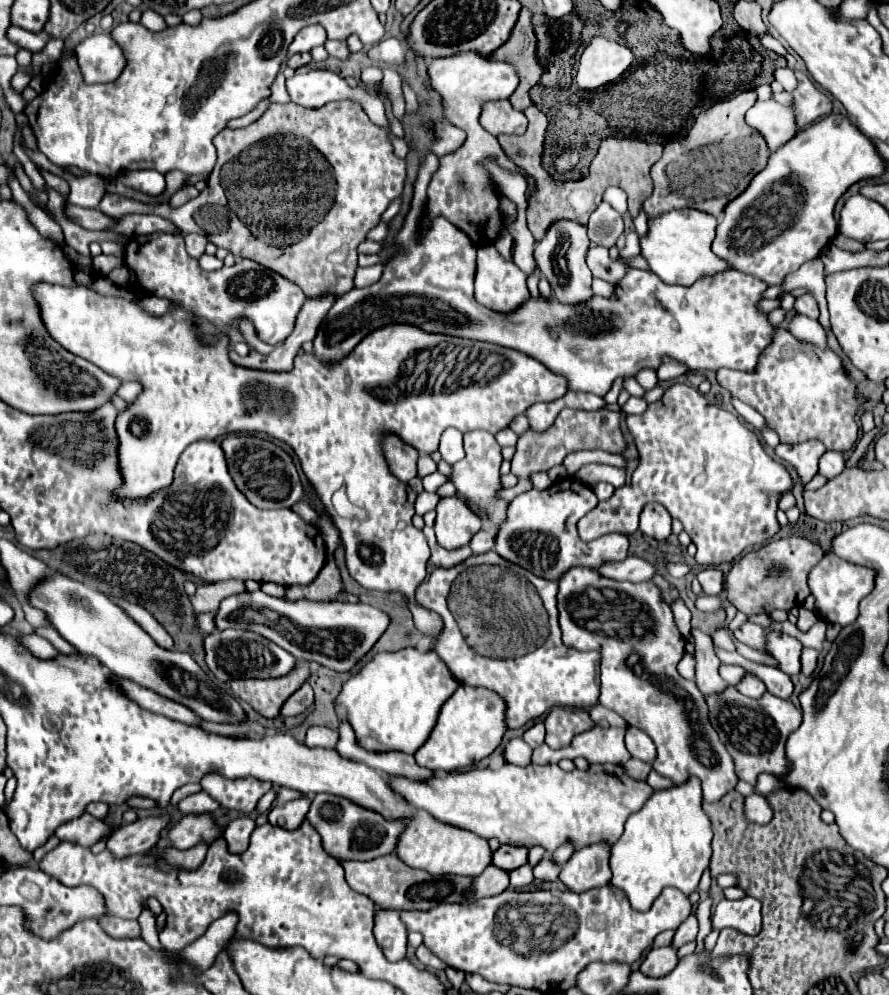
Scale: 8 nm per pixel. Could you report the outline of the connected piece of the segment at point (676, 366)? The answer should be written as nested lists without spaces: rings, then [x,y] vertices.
[[[664,356],[662,364],[660,364],[660,368],[656,372],[658,372],[658,380],[662,382],[662,380],[672,380],[672,378],[678,378],[678,376],[686,374],[688,366],[674,360],[674,358],[670,358],[670,356]]]

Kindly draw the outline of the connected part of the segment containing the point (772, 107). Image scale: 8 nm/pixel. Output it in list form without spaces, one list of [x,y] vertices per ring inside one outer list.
[[[758,100],[746,112],[746,124],[762,134],[770,152],[784,146],[796,134],[796,124],[794,116],[790,116],[790,108],[774,100]]]

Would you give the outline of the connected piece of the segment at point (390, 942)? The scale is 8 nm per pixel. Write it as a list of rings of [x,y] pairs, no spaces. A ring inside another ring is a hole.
[[[378,912],[374,936],[376,936],[376,940],[388,960],[396,962],[406,956],[408,928],[402,922],[398,912]]]

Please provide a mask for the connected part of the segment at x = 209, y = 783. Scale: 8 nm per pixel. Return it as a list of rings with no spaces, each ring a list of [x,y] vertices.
[[[206,774],[200,780],[204,792],[208,792],[222,808],[238,810],[242,814],[254,812],[258,800],[272,788],[270,782],[254,778],[234,778],[228,780],[220,774]]]

